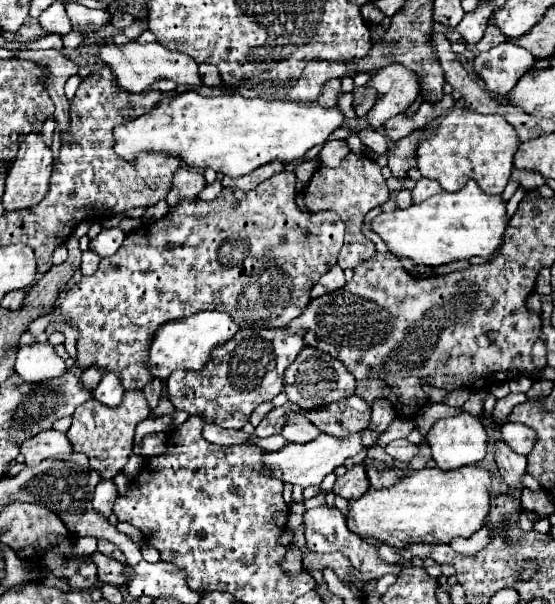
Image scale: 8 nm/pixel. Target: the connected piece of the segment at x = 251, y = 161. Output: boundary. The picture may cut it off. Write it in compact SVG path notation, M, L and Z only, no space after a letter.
M186 91L170 103L158 103L148 113L116 127L114 151L128 161L140 151L166 151L182 157L190 167L212 167L228 177L242 177L272 161L300 161L308 149L326 143L332 131L342 127L344 119L338 103L322 107L318 101L268 101L232 93L202 97L196 91Z

